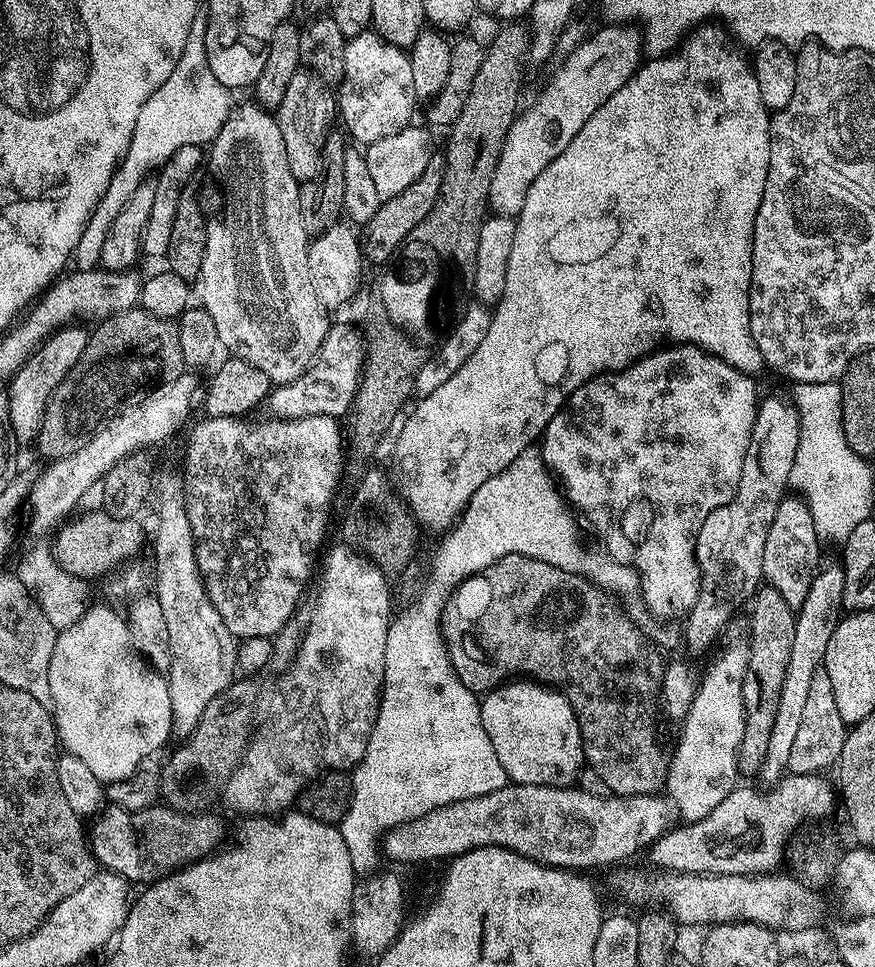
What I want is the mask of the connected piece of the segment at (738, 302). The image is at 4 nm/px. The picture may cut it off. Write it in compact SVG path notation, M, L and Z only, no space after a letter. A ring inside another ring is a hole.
M705 22L693 28L684 37L679 47L669 52L667 56L657 56L641 63L640 69L628 79L626 86L622 86L622 90L618 90L618 94L610 94L608 101L598 110L594 110L590 122L586 122L586 126L582 126L582 130L578 130L578 134L572 139L570 146L566 146L566 150L562 150L562 154L558 154L558 158L554 158L554 162L550 162L550 166L546 166L546 170L542 170L542 174L538 174L538 178L534 178L534 186L530 186L530 191L526 194L526 206L522 206L519 216L515 217L516 233L514 234L514 247L510 249L510 266L506 266L506 290L504 291L504 297L494 305L490 331L486 334L486 338L482 338L478 350L474 350L474 354L470 354L470 358L466 358L466 362L462 366L458 366L456 373L444 385L438 386L438 390L434 390L434 394L423 397L419 401L421 404L412 413L410 413L411 411L407 413L407 416L409 415L408 421L404 425L402 425L403 423L399 425L399 428L401 427L400 437L396 440L396 468L400 471L398 491L403 496L408 511L412 513L417 521L422 524L423 522L429 524L432 528L446 527L445 529L447 529L463 513L465 506L468 504L468 499L474 494L474 490L478 490L478 486L482 486L490 478L500 476L502 470L506 470L506 466L510 466L510 462L514 462L523 452L529 451L531 444L528 443L531 440L539 441L543 437L546 426L552 421L554 414L561 412L566 403L566 398L572 396L574 390L578 390L578 386L585 384L592 376L601 376L604 372L618 372L621 368L627 368L629 364L635 364L641 356L657 351L661 342L698 344L706 351L713 352L715 356L722 358L722 362L742 370L750 377L755 377L756 372L765 371L766 365L758 346L754 342L754 334L750 334L750 290L752 289L754 218L758 214L758 206L762 202L762 194L766 186L766 174L770 170L772 129L770 127L770 110L762 102L762 94L758 94L758 78L752 69L752 60L749 57L744 57L740 51L742 51L741 45L737 43L727 27L721 26L719 23Z

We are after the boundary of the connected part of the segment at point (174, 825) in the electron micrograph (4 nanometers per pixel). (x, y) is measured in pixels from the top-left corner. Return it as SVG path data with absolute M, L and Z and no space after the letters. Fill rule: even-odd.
M108 806L91 821L92 828L90 824L92 855L101 869L118 874L133 885L147 886L217 851L224 836L224 824L212 815L185 816L167 806L141 812Z

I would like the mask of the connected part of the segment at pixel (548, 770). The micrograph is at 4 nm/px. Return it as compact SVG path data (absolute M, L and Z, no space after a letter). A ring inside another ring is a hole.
M512 678L480 700L480 713L486 738L490 738L490 746L494 746L494 754L500 763L500 771L506 773L511 783L562 788L577 783L586 764L584 743L578 730L578 718L561 692L531 678Z

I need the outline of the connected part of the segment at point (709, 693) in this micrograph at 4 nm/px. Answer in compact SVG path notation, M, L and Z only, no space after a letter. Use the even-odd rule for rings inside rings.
M728 644L716 656L716 661L704 672L704 677L695 685L695 696L688 715L682 721L684 729L680 732L680 741L666 764L666 796L681 821L691 822L706 818L710 810L714 810L737 787L736 776L741 775L738 766L738 750L742 746L742 730L746 726L746 710L744 709L744 679L748 665L748 645Z

